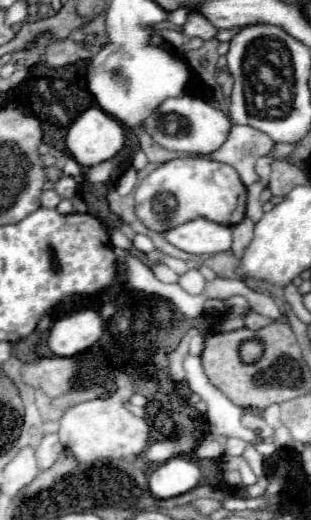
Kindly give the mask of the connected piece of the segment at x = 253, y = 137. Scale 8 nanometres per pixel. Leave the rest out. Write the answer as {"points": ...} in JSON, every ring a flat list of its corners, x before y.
{"points":[[233,126,227,142,207,158,233,166,239,172,243,184,249,186,259,180,255,172,257,158,271,152,273,146,275,142,265,132,253,126]]}

